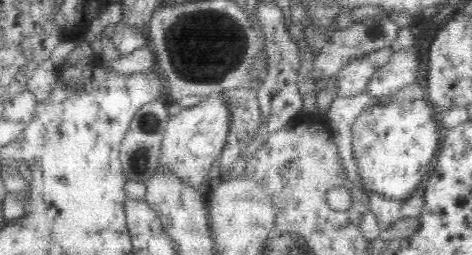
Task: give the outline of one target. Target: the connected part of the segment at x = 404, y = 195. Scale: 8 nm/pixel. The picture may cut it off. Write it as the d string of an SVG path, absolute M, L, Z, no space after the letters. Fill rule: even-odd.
M385 95L369 104L355 119L352 126L352 149L355 167L351 170L354 180L365 191L375 191L396 201L406 201L425 183L433 171L444 130L439 126L439 110L425 99L394 100Z

